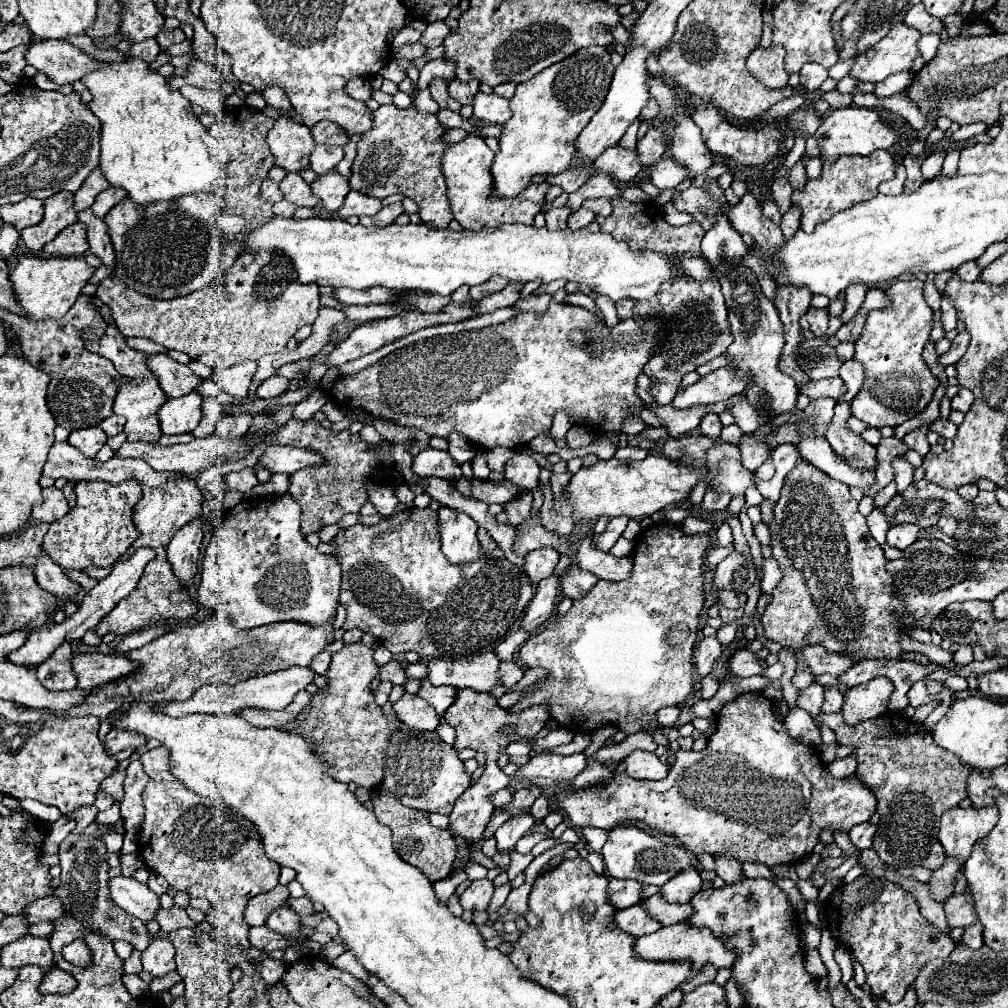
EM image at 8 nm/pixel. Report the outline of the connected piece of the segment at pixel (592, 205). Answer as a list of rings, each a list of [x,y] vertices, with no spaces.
[[[588,199],[582,203],[584,209],[590,209],[594,211],[596,215],[600,217],[608,217],[612,213],[612,205],[610,205],[610,199]]]

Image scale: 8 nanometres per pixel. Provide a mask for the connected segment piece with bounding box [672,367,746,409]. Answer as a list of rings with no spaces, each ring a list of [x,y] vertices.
[[[718,369],[706,377],[702,377],[698,383],[682,387],[674,401],[674,409],[690,409],[698,405],[712,405],[718,401],[726,401],[734,393],[742,393],[746,387],[744,379],[738,379],[734,371],[728,369]]]

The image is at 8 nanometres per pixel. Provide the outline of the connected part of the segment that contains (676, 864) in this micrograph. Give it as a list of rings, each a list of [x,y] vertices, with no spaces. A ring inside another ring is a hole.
[[[614,827],[608,831],[608,841],[602,847],[606,873],[616,879],[634,879],[644,885],[664,885],[682,869],[690,867],[690,855],[674,845],[662,843],[658,837],[648,835],[638,827]]]

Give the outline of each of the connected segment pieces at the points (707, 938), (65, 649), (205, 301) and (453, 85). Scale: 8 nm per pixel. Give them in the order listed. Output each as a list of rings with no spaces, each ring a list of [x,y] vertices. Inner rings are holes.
[[[678,923],[678,925],[668,925],[668,927],[662,927],[658,929],[656,933],[652,935],[644,935],[644,937],[638,937],[632,945],[636,957],[640,959],[646,959],[646,961],[668,961],[668,963],[678,963],[678,961],[688,961],[692,965],[690,969],[690,975],[684,983],[690,983],[700,971],[704,965],[712,963],[716,969],[720,967],[730,967],[734,963],[734,953],[728,951],[724,947],[724,943],[720,943],[720,939],[716,939],[706,927],[690,927],[690,925],[684,925],[684,923]]]
[[[64,642],[48,661],[38,667],[36,677],[48,691],[68,691],[76,687],[76,677],[72,671],[68,671],[66,663],[68,655],[72,655],[71,647],[68,642]]]
[[[250,251],[242,253],[226,275],[180,299],[148,299],[124,287],[114,275],[106,277],[96,291],[96,297],[112,309],[122,335],[146,337],[166,349],[184,351],[210,369],[232,367],[244,359],[258,361],[266,353],[282,351],[300,327],[316,321],[318,295],[318,285],[298,283],[292,263],[278,251],[262,251],[258,257]]]
[[[454,79],[448,85],[448,93],[450,93],[452,99],[460,101],[462,105],[472,105],[472,99],[478,93],[478,87],[480,87],[480,81],[478,79],[472,79],[468,83],[462,83],[462,81]]]

